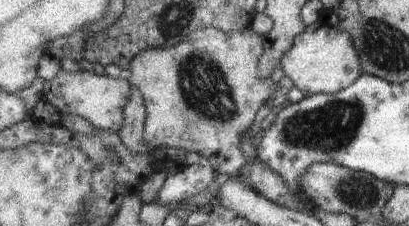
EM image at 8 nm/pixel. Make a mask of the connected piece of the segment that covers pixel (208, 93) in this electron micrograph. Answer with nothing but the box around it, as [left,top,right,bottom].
[127,27,278,175]

